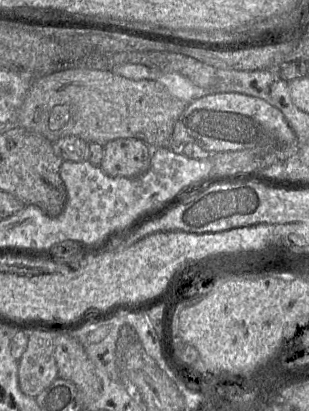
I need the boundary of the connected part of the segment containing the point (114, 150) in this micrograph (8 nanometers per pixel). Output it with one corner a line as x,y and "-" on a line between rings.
136,138
114,139
104,145
100,167
112,177
136,177
149,169
158,148

